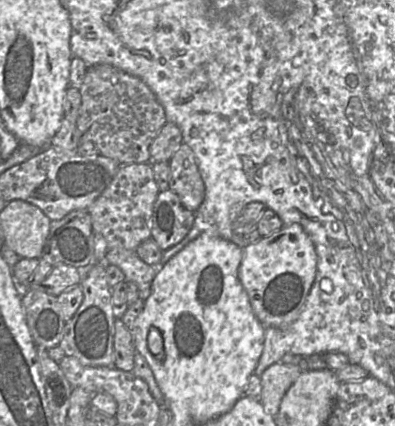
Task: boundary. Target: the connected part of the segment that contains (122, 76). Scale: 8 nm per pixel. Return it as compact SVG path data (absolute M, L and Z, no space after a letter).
M109 64L88 67L79 89L81 106L76 120L79 141L92 142L100 154L120 166L150 163L149 147L167 122L163 106L138 77Z

